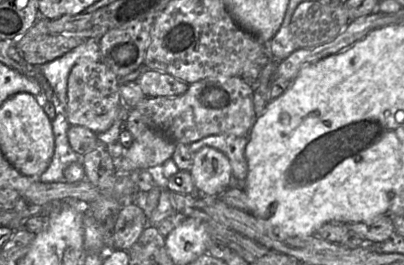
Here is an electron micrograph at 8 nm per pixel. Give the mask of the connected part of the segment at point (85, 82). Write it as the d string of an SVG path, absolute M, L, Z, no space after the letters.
M81 59L72 67L67 81L66 117L70 125L88 128L95 133L108 130L122 107L118 76L101 60Z

